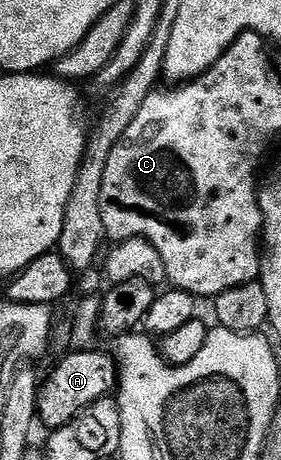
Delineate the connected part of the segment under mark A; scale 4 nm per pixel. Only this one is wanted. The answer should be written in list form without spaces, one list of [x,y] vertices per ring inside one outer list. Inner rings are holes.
[[[79,348],[76,354],[67,354],[52,370],[51,376],[39,388],[38,421],[47,425],[48,431],[69,424],[89,404],[114,395],[119,385],[119,367],[110,353],[102,354],[95,348]]]

